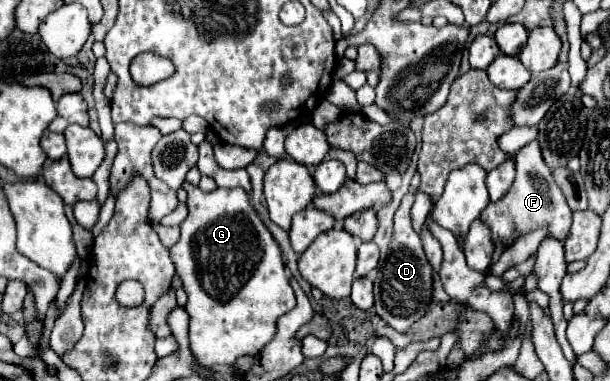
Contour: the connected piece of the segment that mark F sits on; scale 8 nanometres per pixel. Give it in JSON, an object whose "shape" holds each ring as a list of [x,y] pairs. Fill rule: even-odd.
{"shape":[[[537,141],[527,143],[515,155],[515,163],[517,163],[517,177],[515,177],[509,193],[503,197],[503,201],[489,203],[485,207],[485,211],[481,213],[481,219],[489,225],[489,229],[493,233],[493,241],[497,241],[497,237],[499,237],[503,241],[503,245],[507,247],[511,243],[513,227],[517,227],[519,233],[525,235],[543,225],[549,225],[551,237],[559,237],[563,241],[571,227],[571,209],[569,209],[561,189],[555,185],[555,181],[551,177],[551,169],[547,169],[547,165],[541,157],[539,143]]]}

